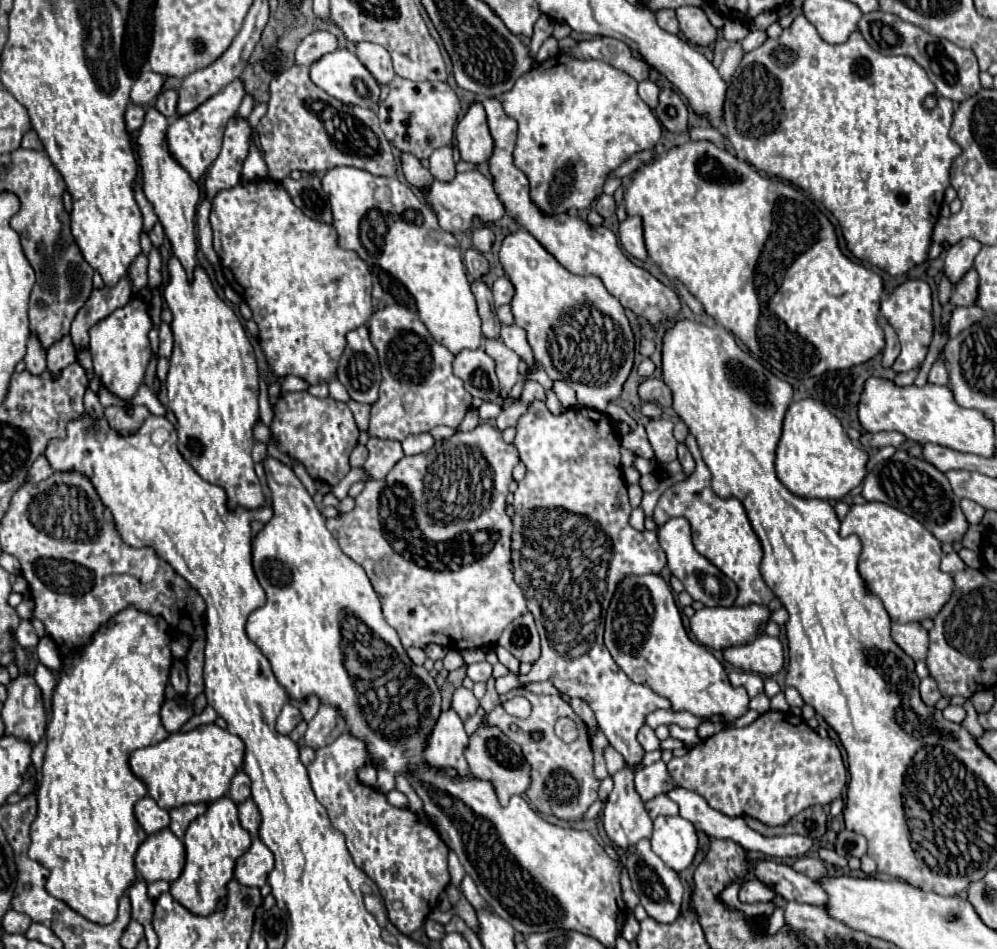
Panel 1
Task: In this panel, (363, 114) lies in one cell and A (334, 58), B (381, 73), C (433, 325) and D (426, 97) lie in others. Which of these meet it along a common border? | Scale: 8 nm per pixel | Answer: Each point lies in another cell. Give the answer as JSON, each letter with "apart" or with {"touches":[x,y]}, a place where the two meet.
{"A":{"touches":[332,95]},"B":"apart","C":{"touches":[362,169]},"D":{"touches":[381,129]}}

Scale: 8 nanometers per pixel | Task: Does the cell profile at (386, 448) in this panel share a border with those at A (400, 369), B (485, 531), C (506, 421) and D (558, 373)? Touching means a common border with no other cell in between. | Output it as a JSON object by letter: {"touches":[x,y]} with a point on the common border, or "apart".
{"A":{"touches":[385,439]},"B":{"touches":[388,472]},"C":"apart","D":"apart"}

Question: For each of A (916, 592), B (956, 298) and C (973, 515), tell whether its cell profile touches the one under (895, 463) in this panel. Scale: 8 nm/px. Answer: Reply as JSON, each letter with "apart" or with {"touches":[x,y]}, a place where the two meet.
{"A":{"touches":[908,515]},"B":"apart","C":{"touches":[963,512]}}

